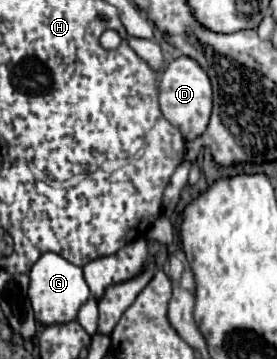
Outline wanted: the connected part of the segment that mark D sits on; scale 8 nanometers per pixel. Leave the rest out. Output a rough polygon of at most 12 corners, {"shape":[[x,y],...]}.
{"shape":[[180,56],[160,78],[160,110],[188,142],[206,132],[212,86]]}

